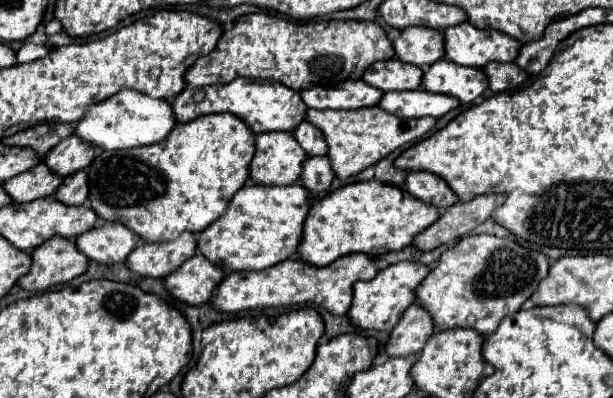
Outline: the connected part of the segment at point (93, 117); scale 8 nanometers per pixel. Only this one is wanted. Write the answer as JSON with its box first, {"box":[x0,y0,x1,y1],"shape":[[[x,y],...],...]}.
{"box":[73,89,175,151],"shape":[[[123,89],[119,91],[119,95],[113,95],[111,99],[105,99],[103,103],[95,103],[95,107],[91,107],[91,111],[87,111],[83,119],[79,119],[73,135],[77,135],[85,143],[99,147],[103,151],[115,151],[115,149],[159,143],[169,135],[173,125],[175,125],[175,117],[173,117],[169,101],[153,99],[139,91]]]}

